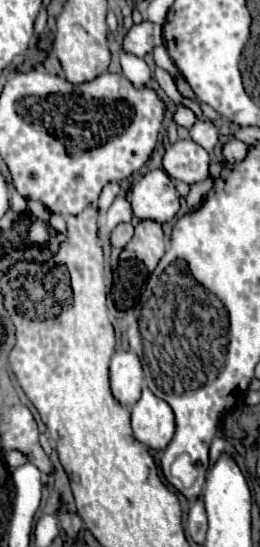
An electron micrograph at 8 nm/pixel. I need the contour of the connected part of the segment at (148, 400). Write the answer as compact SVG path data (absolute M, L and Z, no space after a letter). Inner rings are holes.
M144 387L142 397L132 407L132 429L140 443L162 451L174 435L174 413L164 399Z

